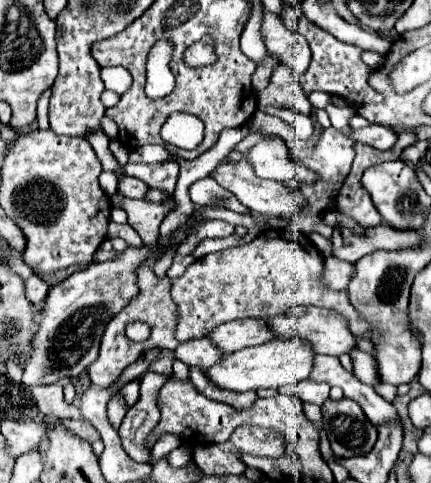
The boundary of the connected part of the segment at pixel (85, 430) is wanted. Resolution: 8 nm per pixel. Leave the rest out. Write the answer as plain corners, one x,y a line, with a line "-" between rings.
62,420
62,422
64,422
64,426
66,426
68,430
76,432
82,440
86,440
86,442
94,448
94,454
96,454
96,456
102,454
104,444
102,444
100,434
96,432
96,428
92,428
92,424
88,424
88,422
84,422
84,420

